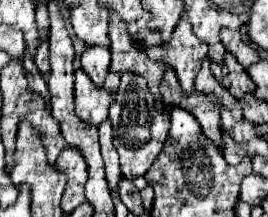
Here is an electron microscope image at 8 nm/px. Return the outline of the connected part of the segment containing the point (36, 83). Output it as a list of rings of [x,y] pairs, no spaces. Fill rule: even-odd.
[[[27,73],[27,81],[29,81],[27,89],[31,89],[33,93],[39,93],[45,99],[45,105],[49,109],[49,89],[47,89],[47,83],[45,83],[43,75],[31,75],[31,73]]]

